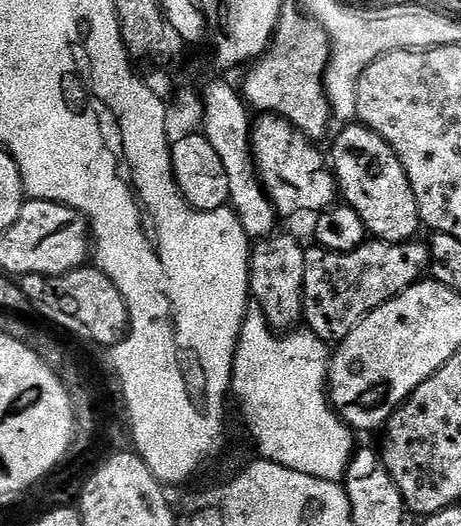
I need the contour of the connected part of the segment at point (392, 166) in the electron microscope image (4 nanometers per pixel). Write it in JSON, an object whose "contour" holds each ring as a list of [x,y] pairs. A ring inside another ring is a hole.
{"contour":[[[360,124],[341,128],[333,142],[331,169],[344,201],[359,212],[366,231],[374,239],[402,243],[418,237],[417,229],[422,229],[423,223],[407,180],[407,172],[383,136]]]}

